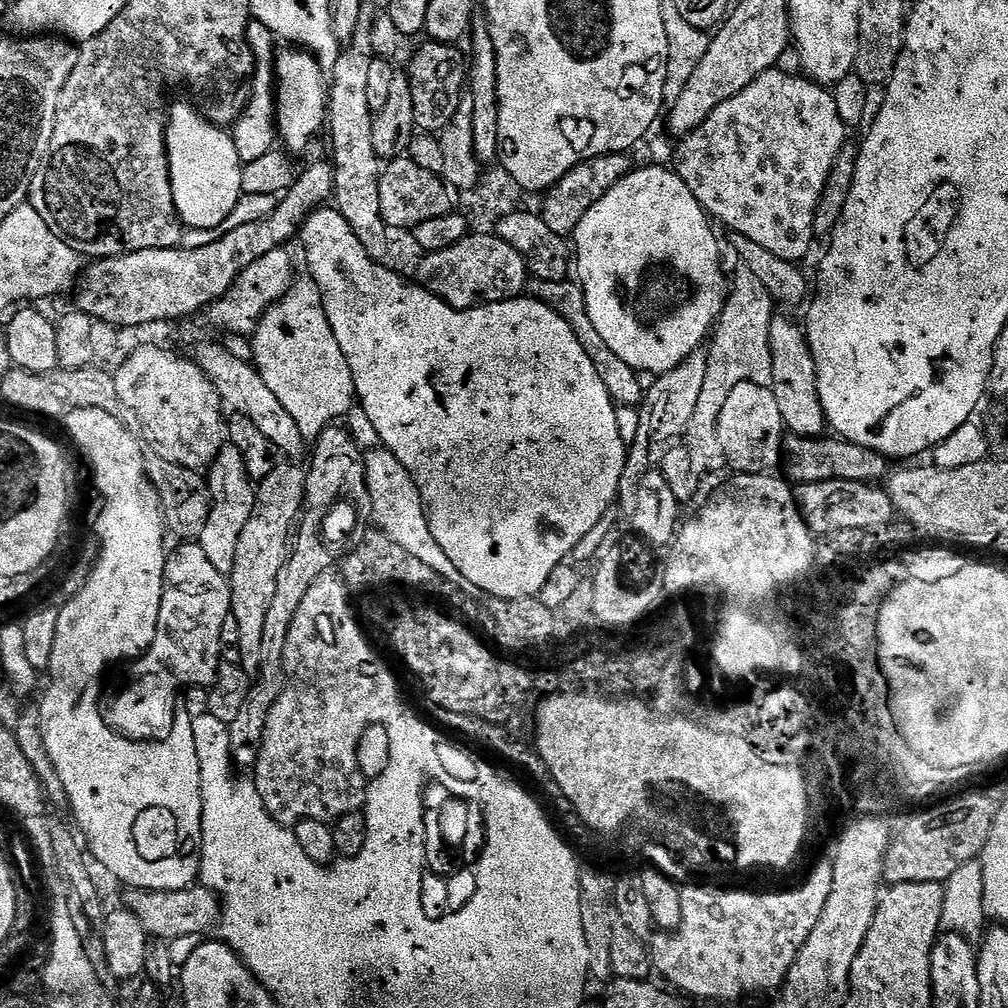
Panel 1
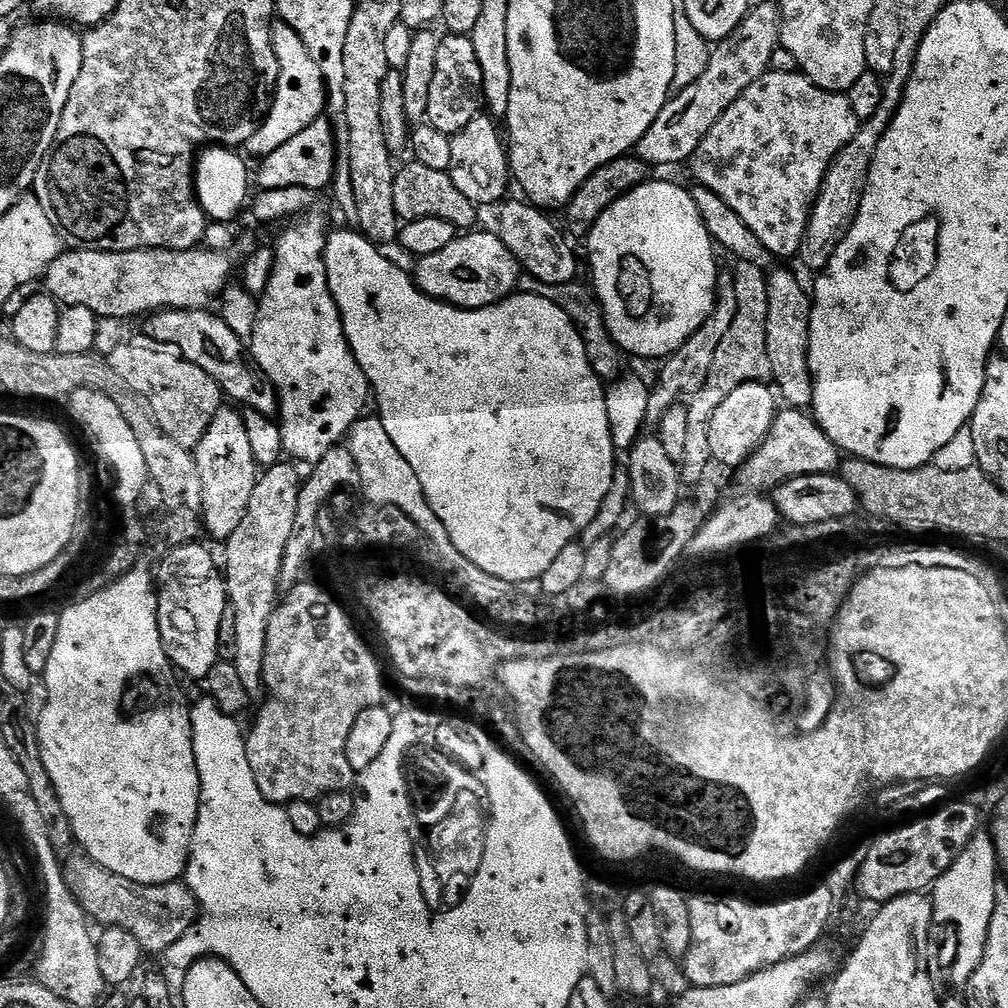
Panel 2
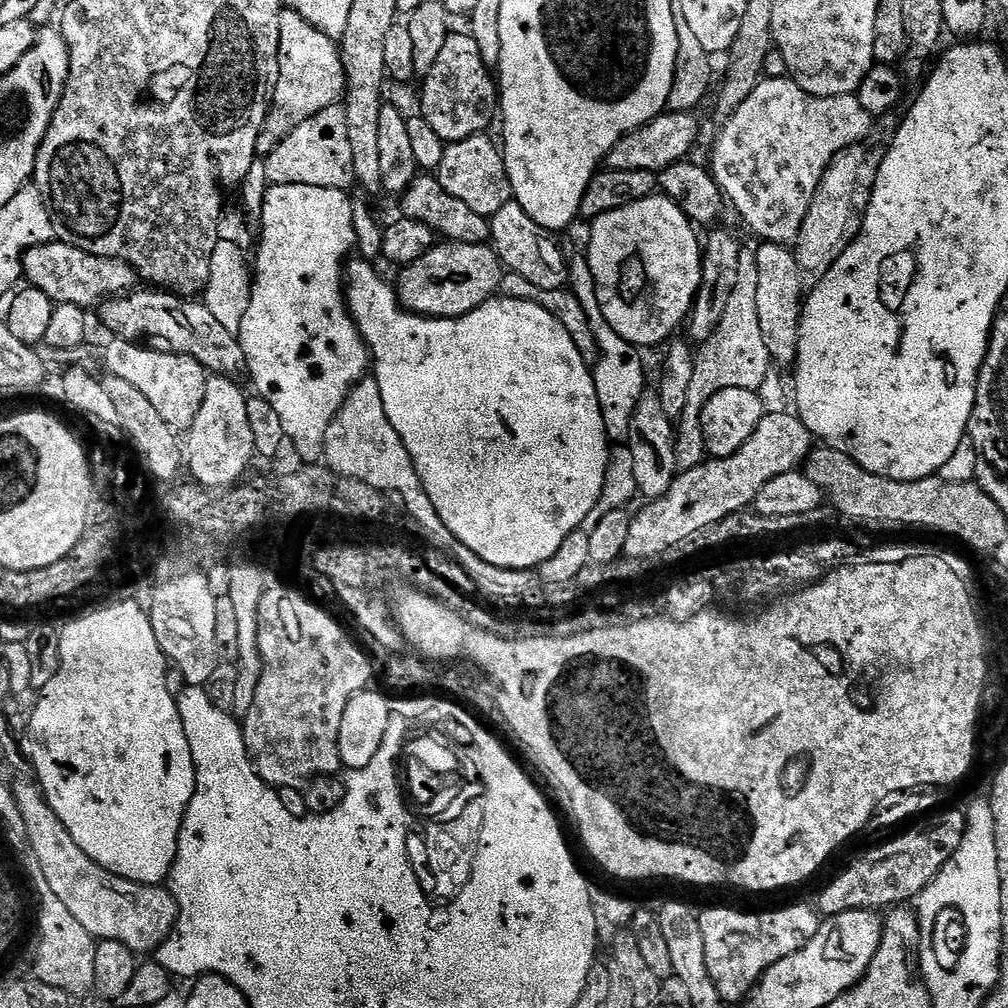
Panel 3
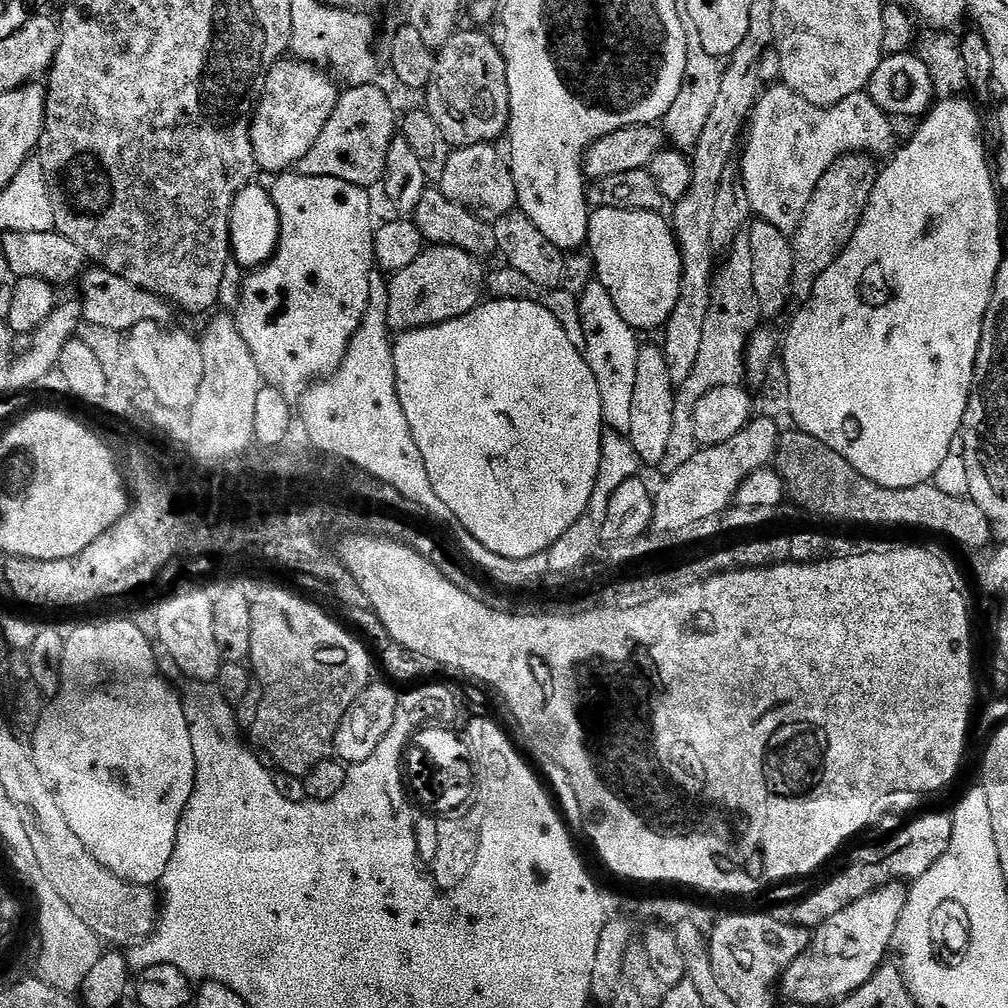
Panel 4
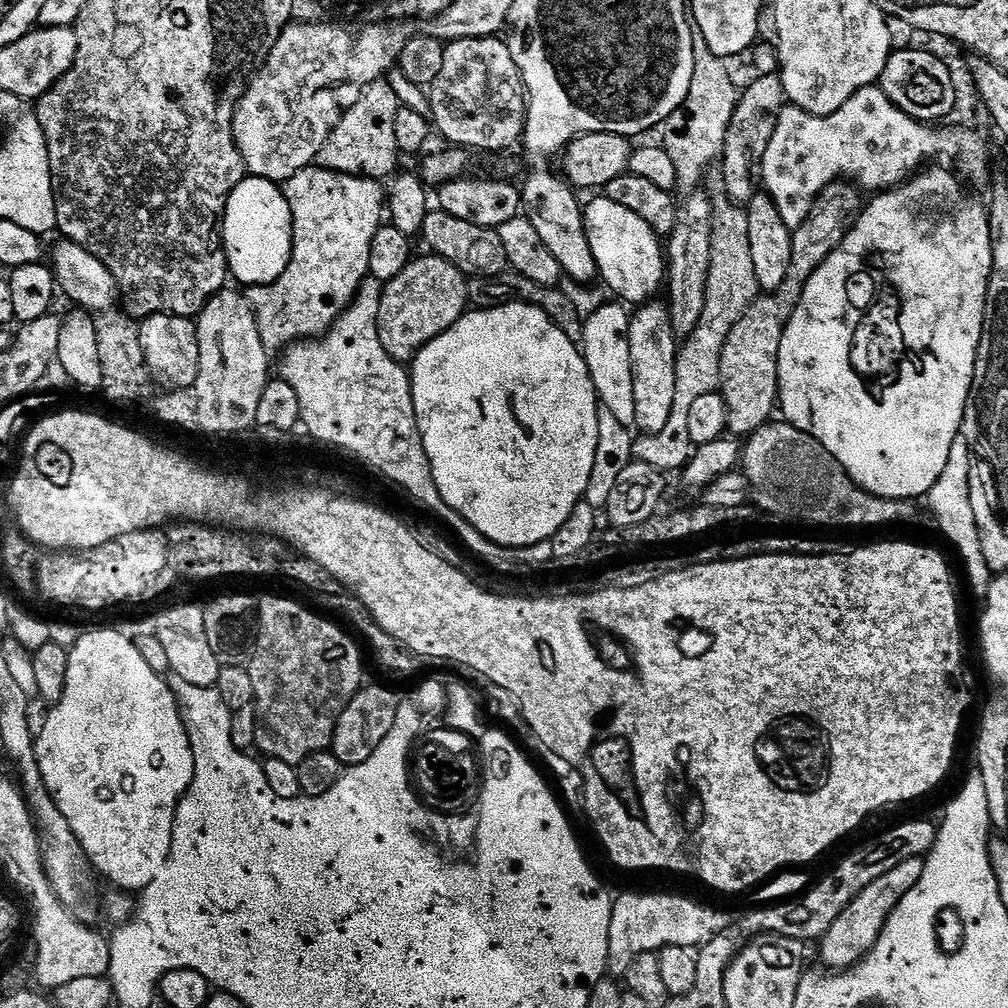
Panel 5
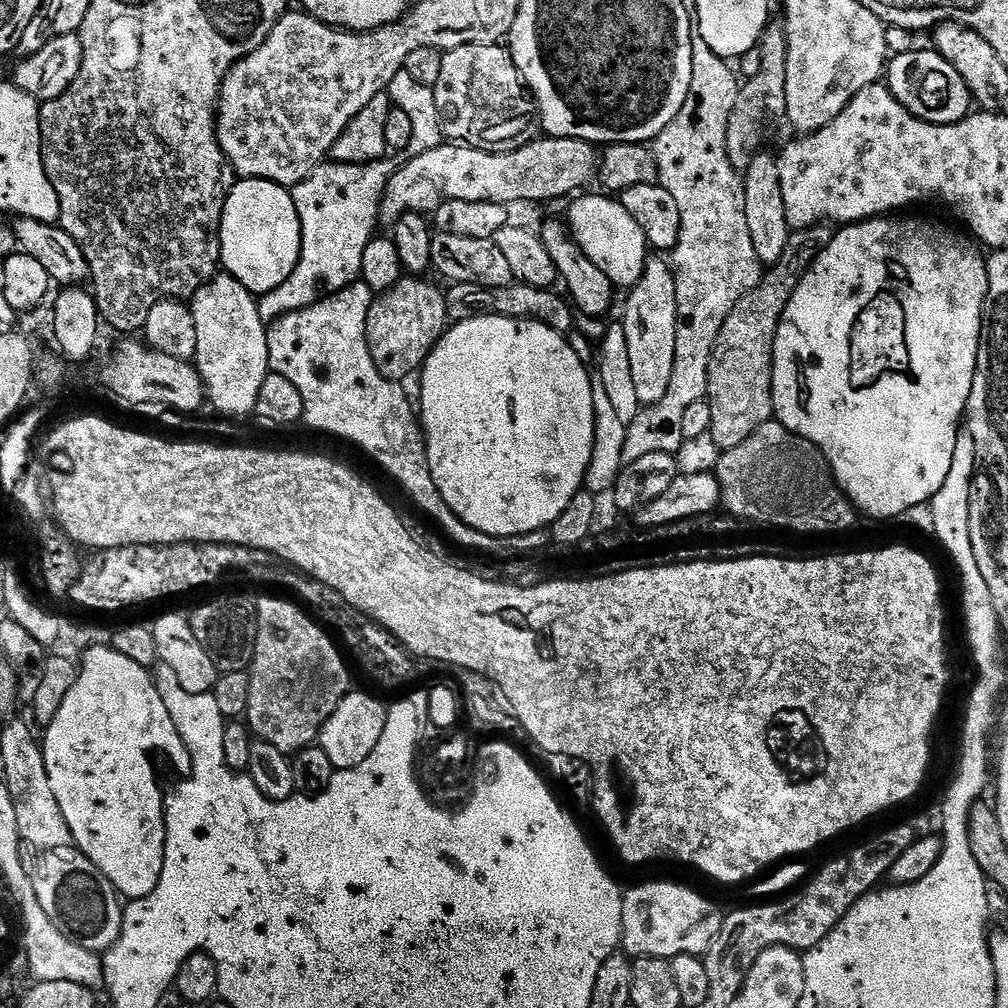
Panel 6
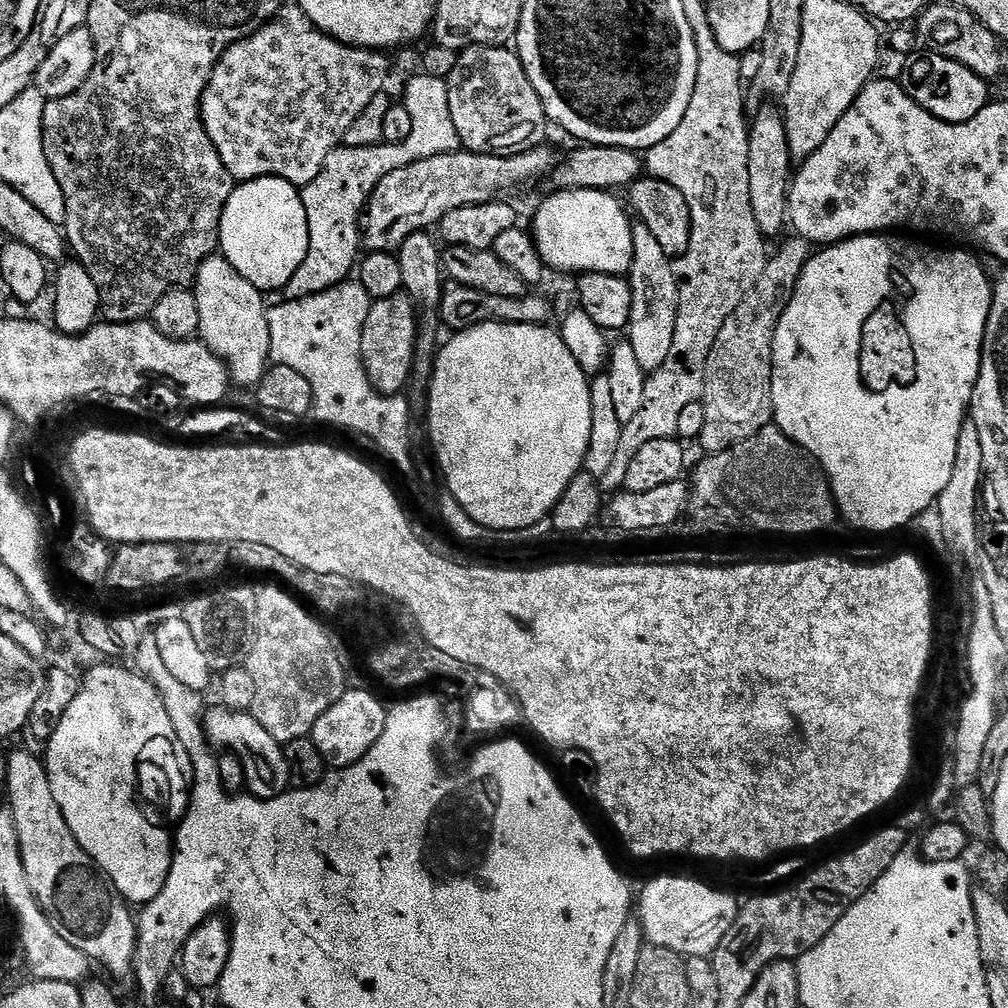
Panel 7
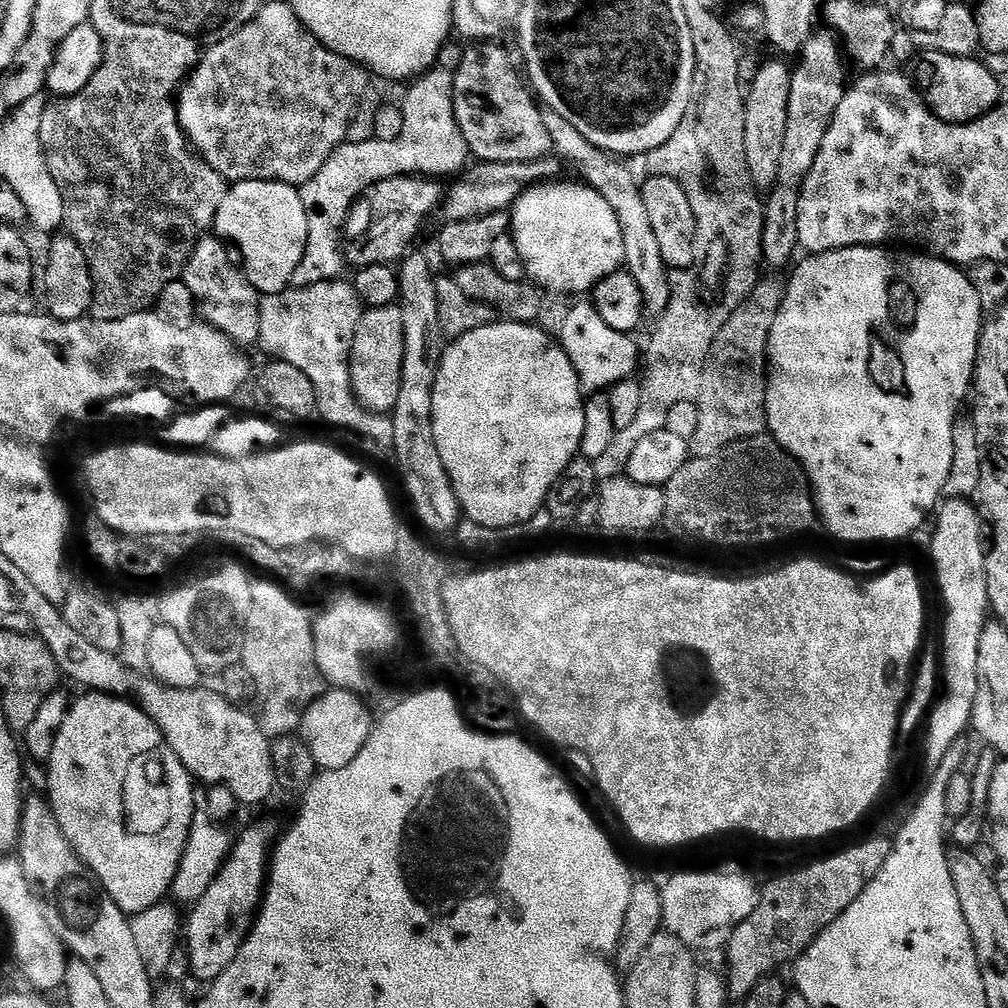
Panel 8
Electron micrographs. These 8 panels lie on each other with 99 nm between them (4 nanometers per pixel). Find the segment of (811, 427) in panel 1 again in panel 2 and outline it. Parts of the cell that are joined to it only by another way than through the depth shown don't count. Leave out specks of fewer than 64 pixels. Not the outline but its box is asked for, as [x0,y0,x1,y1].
[766,267,812,409]

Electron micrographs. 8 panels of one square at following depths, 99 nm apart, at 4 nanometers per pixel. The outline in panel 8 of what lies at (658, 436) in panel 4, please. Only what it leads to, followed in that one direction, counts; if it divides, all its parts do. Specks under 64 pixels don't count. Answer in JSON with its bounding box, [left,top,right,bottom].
[540,107,670,318]

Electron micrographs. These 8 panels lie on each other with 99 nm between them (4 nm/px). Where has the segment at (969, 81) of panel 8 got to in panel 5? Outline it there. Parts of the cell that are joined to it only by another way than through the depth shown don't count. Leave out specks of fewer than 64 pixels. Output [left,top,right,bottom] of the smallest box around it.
[879,50,955,122]

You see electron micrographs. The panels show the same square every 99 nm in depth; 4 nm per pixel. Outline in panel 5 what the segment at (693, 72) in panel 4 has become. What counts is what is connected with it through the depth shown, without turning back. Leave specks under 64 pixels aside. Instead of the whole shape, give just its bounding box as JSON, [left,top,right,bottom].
[662,31,738,190]

